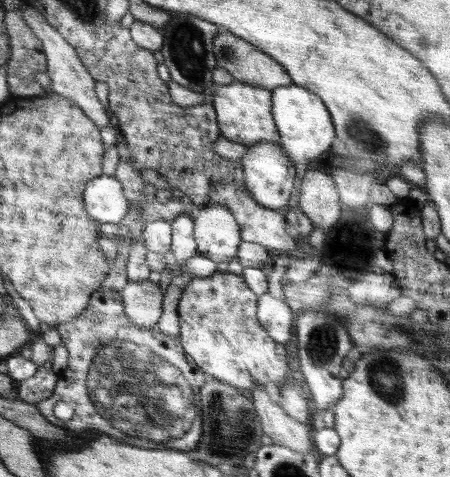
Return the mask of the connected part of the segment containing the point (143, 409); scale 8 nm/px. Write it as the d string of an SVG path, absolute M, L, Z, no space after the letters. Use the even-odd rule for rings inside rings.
M101 288L91 295L86 310L82 311L78 317L74 317L71 321L63 322L62 325L56 325L56 328L61 336L61 345L65 346L68 350L68 364L66 364L66 368L64 368L62 372L57 374L58 382L56 383L56 388L52 396L36 404L38 410L45 416L48 422L60 428L68 429L69 431L73 430L74 433L82 434L82 436L106 434L106 436L110 436L110 438L116 438L118 442L128 442L130 446L152 446L152 450L192 450L192 448L198 444L200 434L184 434L184 432L186 432L190 426L196 426L197 422L199 426L202 425L200 421L202 412L200 412L200 396L198 396L198 392L200 392L201 386L205 383L205 374L198 368L192 368L192 366L188 364L186 360L187 352L183 349L179 337L166 335L162 333L157 326L151 329L137 327L125 313L119 293L117 291ZM58 402L68 404L68 406L74 410L74 415L70 420L61 420L54 415L54 408L56 408Z

